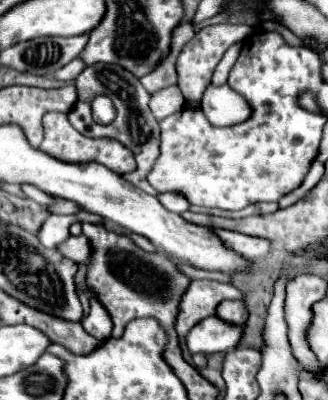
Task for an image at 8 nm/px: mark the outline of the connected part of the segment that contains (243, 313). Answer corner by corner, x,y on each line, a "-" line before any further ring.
226,299
224,303
220,303
216,315
222,317
224,321
242,325
242,323
246,323
246,319
248,319
248,309
246,309
244,301
240,301
240,299

